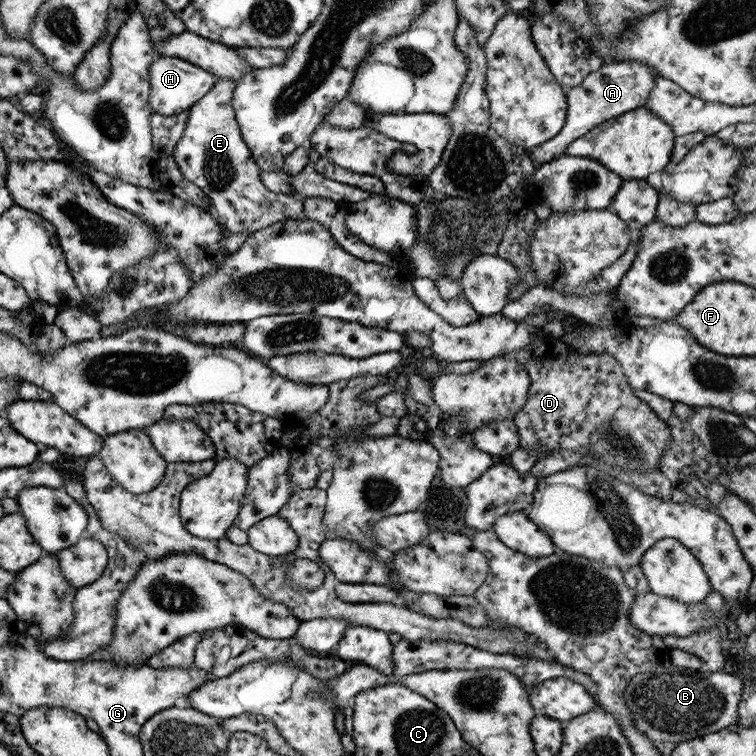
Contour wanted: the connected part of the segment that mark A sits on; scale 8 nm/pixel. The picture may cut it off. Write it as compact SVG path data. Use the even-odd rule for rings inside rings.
M635 60L605 63L585 75L581 84L565 91L567 105L565 124L553 138L529 149L531 162L541 164L550 161L562 154L569 143L577 140L594 126L619 114L625 114L629 110L635 110L637 106L644 106L647 93L651 92L651 87L655 83L655 77L659 77L659 74L653 68Z

